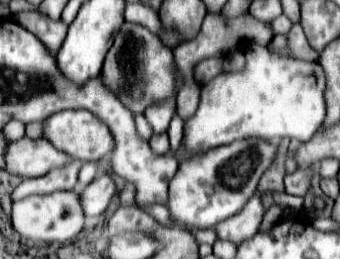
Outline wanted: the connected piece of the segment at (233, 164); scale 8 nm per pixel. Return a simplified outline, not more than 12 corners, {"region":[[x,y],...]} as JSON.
{"region":[[236,140],[186,156],[174,222],[202,230],[256,194],[278,146]]}

